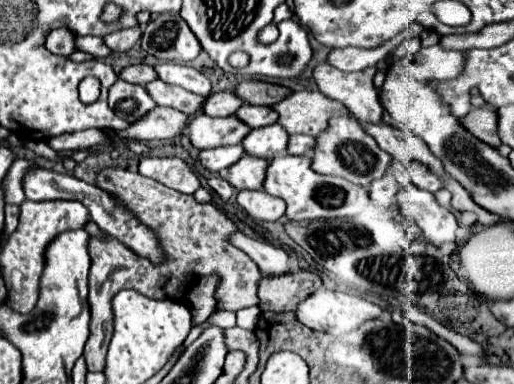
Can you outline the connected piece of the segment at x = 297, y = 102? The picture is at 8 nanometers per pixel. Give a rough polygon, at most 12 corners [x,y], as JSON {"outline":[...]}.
{"outline":[[293,91],[273,105],[289,133],[317,137],[351,115],[319,91]]}

